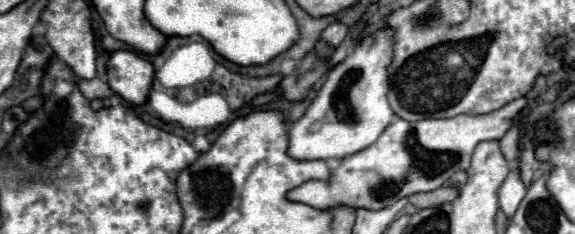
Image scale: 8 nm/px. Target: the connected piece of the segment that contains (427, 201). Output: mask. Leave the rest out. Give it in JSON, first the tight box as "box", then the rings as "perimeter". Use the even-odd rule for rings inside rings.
{"box":[409,188,459,208],"perimeter":[[[437,188],[433,192],[413,194],[413,196],[409,196],[409,202],[417,208],[439,208],[439,206],[455,200],[455,196],[459,196],[459,192],[455,188]]]}

